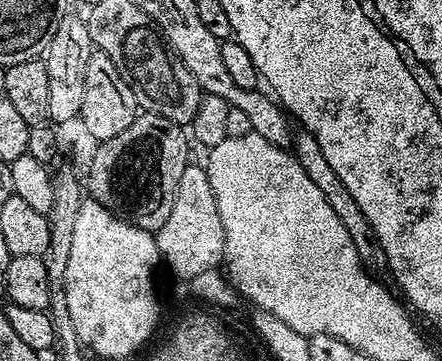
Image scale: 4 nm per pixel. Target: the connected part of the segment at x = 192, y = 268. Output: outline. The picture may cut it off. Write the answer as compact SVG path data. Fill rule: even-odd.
M191 162L183 170L179 178L179 186L175 190L175 202L171 205L171 214L167 214L167 222L155 233L157 251L160 259L184 282L190 282L197 275L213 269L220 269L225 258L225 231L223 218L219 214L219 202L215 202L215 190L211 190L208 171L197 162Z

